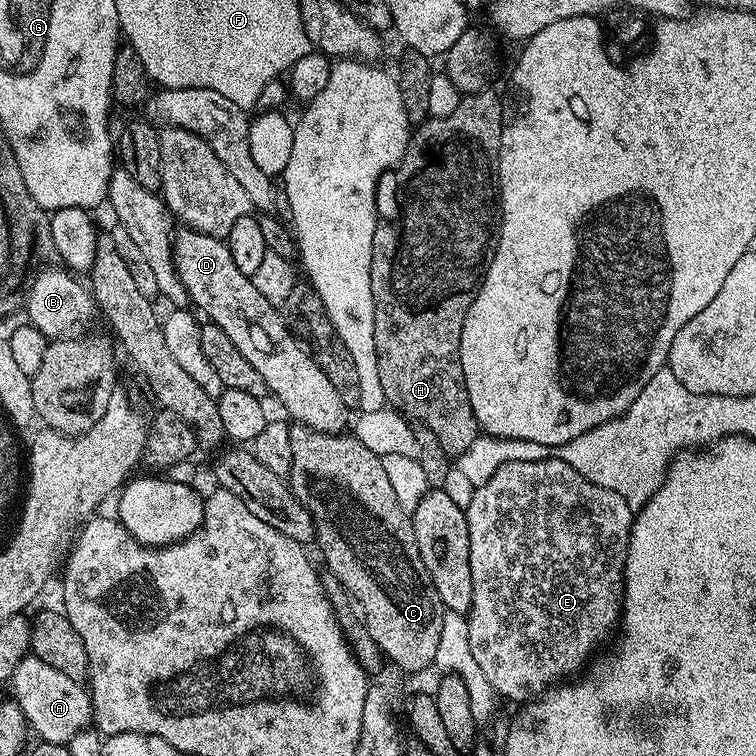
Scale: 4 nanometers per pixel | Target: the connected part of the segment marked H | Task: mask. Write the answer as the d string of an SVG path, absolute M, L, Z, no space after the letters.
M491 90L461 95L454 114L446 114L446 118L431 117L411 133L408 148L404 151L404 156L394 172L396 185L392 188L393 173L386 171L382 174L376 187L376 229L374 230L374 250L370 258L370 290L374 294L374 344L378 354L376 380L382 382L381 397L397 412L403 413L404 416L432 430L435 437L441 442L442 450L452 458L460 457L478 435L478 425L468 401L468 391L464 388L464 375L460 369L460 339L468 308L474 302L480 283L484 281L486 270L490 266L493 256L496 255L498 173L505 119L505 105L504 108L500 105L499 98Z

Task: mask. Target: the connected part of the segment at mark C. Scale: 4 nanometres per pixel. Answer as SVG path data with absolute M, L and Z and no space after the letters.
M297 423L290 427L290 454L292 468L286 479L292 495L308 509L311 523L316 523L316 544L324 555L324 564L332 571L333 578L356 599L359 615L370 638L374 638L381 653L387 659L389 656L402 671L431 669L446 609L418 554L409 513L398 506L398 498L394 498L394 490L386 479L386 470L382 470L380 457L368 450L354 434L314 432Z

